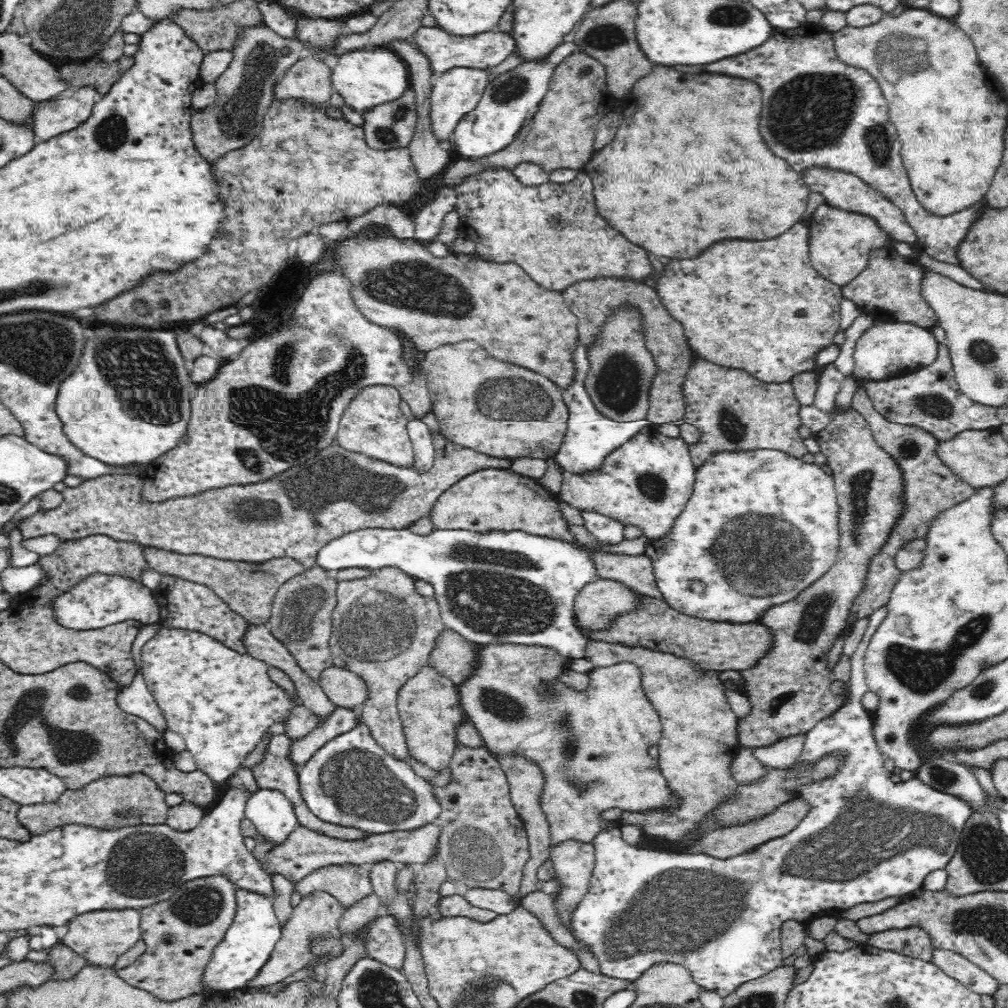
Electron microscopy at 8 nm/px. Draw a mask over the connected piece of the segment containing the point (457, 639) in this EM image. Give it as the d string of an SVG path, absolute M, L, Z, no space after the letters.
M444 628L430 652L427 664L450 679L454 686L458 686L471 675L479 648L480 646L466 641L457 632Z

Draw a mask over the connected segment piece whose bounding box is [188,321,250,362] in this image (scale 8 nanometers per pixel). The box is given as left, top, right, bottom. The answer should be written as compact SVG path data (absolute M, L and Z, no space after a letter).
M199 321L192 324L188 331L194 336L199 336L199 339L207 345L209 353L223 362L232 361L250 344L248 338L230 338L225 330L218 330L211 325L204 326Z

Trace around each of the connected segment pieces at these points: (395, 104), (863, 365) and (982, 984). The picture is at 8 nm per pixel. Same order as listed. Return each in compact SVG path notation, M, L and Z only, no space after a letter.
M409 88L400 98L366 110L362 117L362 130L370 148L406 148L412 140L417 121L414 91Z
M878 320L856 342L853 356L856 362L853 374L862 380L882 381L915 373L935 362L938 342L928 328L911 322Z
M932 946L932 960L936 966L949 975L951 978L958 980L976 994L986 994L986 996L994 996L998 990L998 980L984 972L982 968L978 968L976 964L970 962L967 958L949 952L949 950L939 950Z

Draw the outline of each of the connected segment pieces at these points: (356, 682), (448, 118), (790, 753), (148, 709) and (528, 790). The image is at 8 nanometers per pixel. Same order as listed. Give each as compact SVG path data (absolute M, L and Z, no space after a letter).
M332 665L319 676L322 690L334 705L358 710L367 699L366 683L350 670Z
M458 66L458 68L446 70L445 73L433 76L430 93L430 118L432 132L438 142L444 142L444 144L451 147L454 128L465 117L465 114L474 110L480 102L489 82L489 72L490 69L474 70L473 68Z
M806 733L784 738L766 748L754 748L752 755L765 766L772 768L788 768L796 762L803 748Z
M136 674L132 684L121 688L115 702L126 714L143 718L159 732L168 729L166 717L162 716L162 709L158 707L142 674Z
M498 755L496 759L504 773L506 773L506 777L508 777L510 799L512 799L512 804L516 807L516 811L518 811L528 835L531 858L523 869L523 880L519 890L518 901L520 903L526 898L526 894L541 888L543 882L538 880L538 870L541 869L546 861L551 859L549 854L551 850L550 823L548 823L548 817L546 817L546 813L542 811L540 806L542 788L544 788L545 784L544 773L542 773L542 769L534 761L522 757L522 755Z

